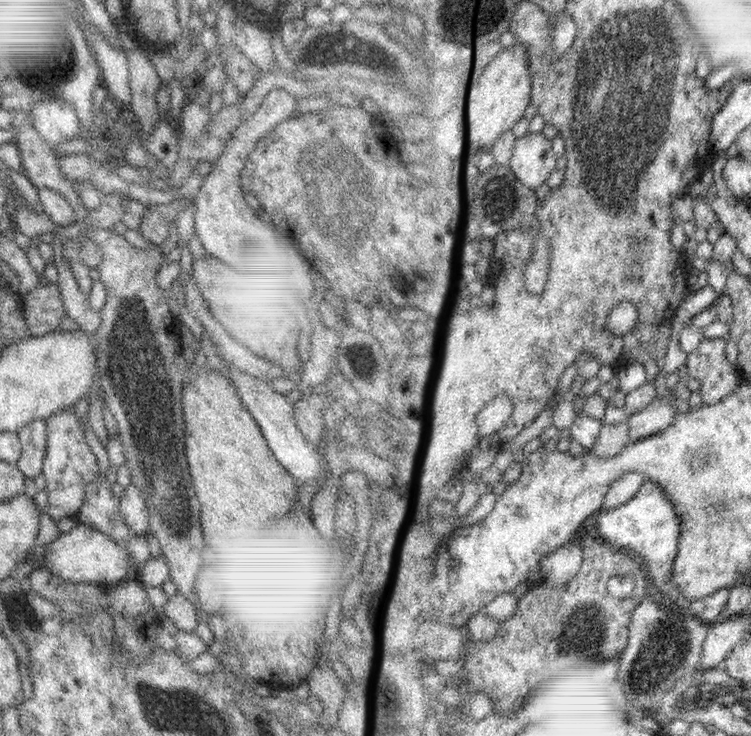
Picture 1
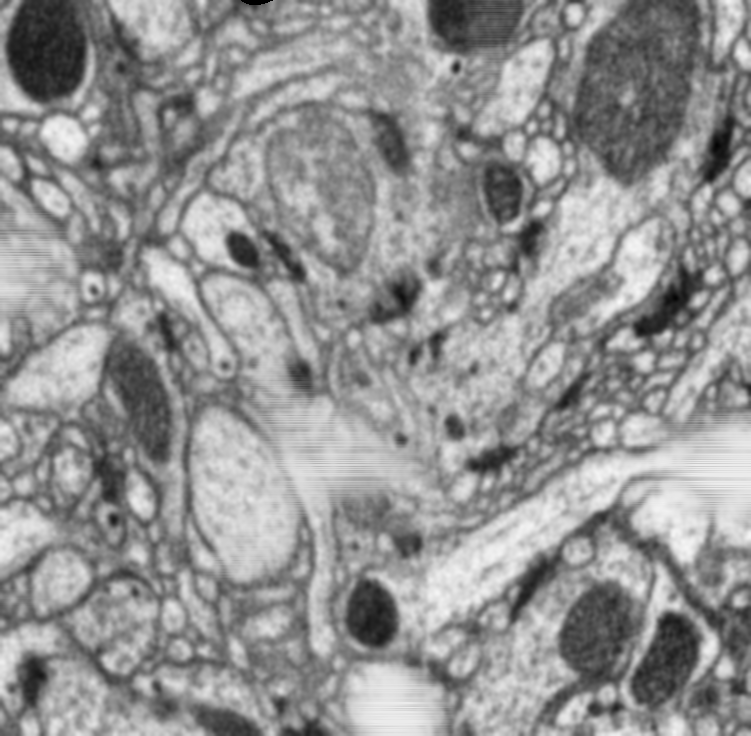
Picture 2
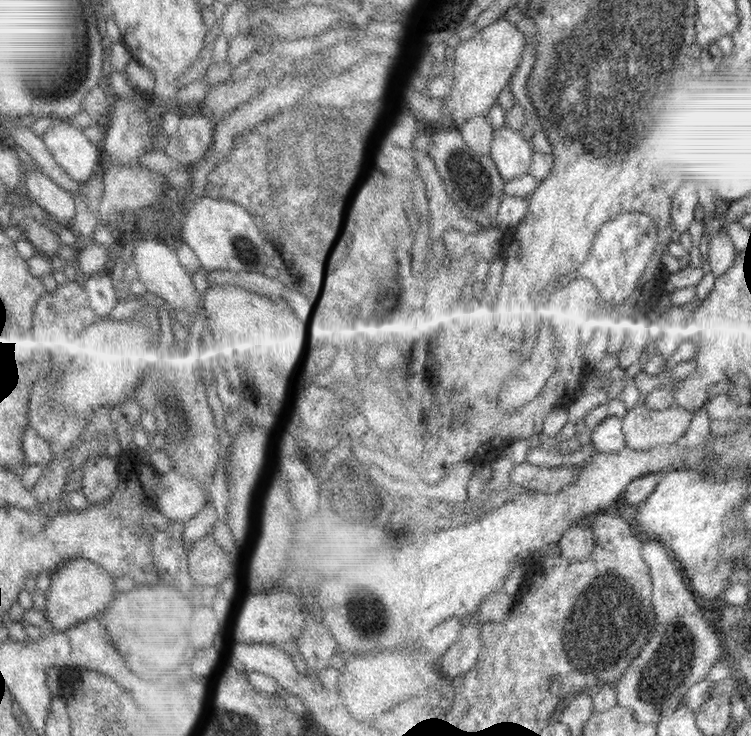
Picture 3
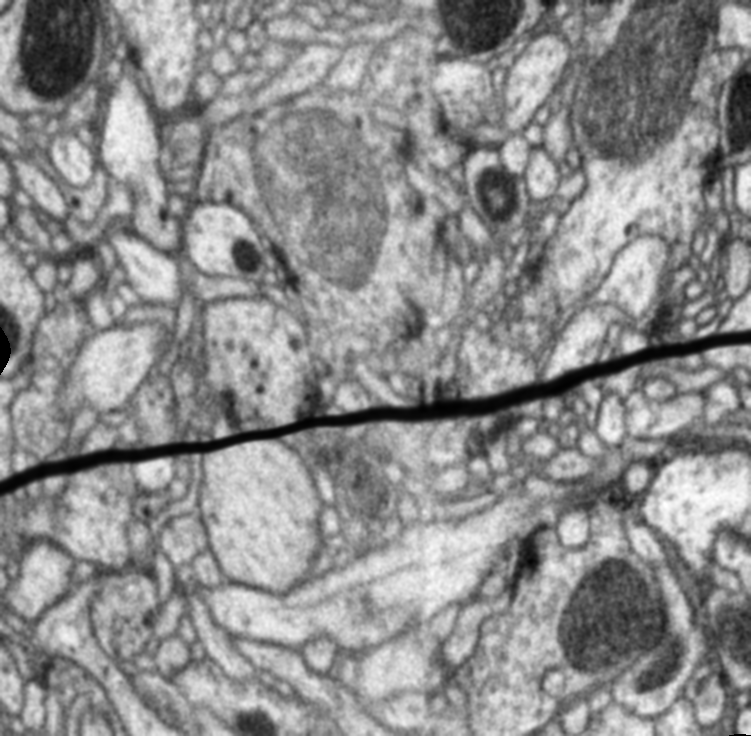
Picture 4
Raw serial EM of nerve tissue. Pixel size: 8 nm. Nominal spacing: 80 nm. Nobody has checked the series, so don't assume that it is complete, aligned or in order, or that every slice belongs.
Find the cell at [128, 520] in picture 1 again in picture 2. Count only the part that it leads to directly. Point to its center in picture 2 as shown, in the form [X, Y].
[140, 496]

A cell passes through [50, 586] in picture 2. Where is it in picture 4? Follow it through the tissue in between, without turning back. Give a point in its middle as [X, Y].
[44, 569]

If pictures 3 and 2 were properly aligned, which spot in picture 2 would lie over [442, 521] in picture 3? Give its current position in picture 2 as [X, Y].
[449, 525]

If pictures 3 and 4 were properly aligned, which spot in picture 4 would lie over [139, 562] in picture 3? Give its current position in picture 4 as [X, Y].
[108, 541]

